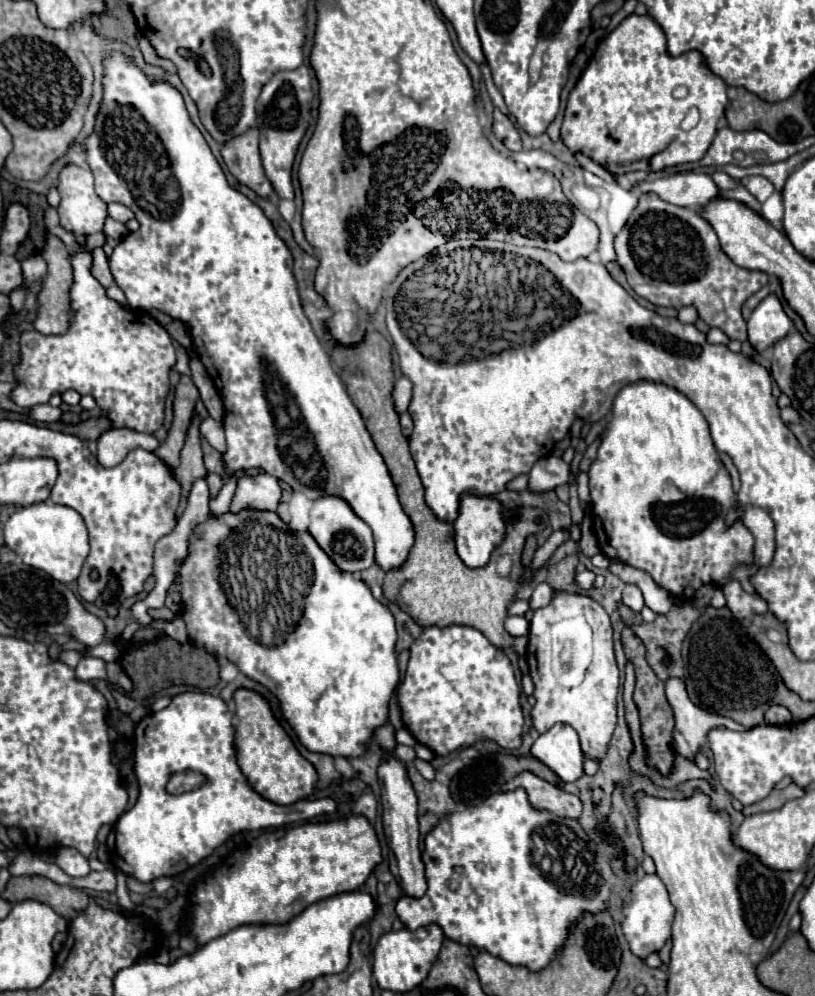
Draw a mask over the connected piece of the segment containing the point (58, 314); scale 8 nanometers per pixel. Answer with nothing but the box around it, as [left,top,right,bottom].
[33,235,73,335]

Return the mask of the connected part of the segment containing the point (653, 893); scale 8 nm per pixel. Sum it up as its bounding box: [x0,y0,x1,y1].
[623,875,675,959]

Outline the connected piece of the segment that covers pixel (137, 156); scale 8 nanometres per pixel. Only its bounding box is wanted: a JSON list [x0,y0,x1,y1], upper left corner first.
[87,53,415,571]

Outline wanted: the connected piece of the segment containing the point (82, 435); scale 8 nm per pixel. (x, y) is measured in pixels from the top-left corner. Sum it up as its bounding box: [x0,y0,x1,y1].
[61,417,111,441]

